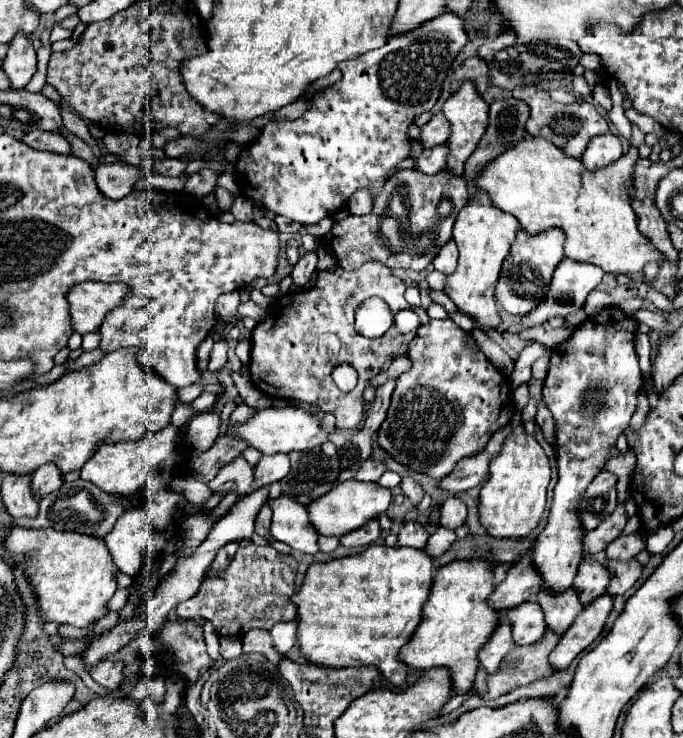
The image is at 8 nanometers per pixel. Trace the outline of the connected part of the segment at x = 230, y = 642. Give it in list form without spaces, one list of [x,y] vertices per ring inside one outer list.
[[[221,638],[219,640],[219,654],[225,660],[241,656],[241,640],[239,638]]]

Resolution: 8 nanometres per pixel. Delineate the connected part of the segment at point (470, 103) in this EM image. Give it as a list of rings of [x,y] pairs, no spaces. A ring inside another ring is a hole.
[[[463,82],[461,88],[443,104],[443,114],[451,124],[451,134],[447,138],[449,156],[447,156],[447,166],[445,166],[451,176],[463,176],[465,160],[473,154],[475,146],[479,144],[487,128],[487,112],[489,112],[489,104],[477,92],[473,92],[473,86],[469,86],[469,82]]]

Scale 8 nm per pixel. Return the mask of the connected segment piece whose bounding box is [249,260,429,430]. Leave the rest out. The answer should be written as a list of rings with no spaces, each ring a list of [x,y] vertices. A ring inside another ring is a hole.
[[[371,260],[357,270],[323,270],[317,274],[317,284],[311,290],[291,290],[273,300],[267,308],[267,318],[253,330],[249,362],[249,378],[253,386],[271,398],[295,398],[305,404],[315,404],[323,412],[335,414],[339,430],[355,428],[363,420],[365,410],[361,394],[367,380],[375,376],[387,360],[403,356],[415,336],[415,332],[403,334],[395,326],[375,340],[357,334],[355,310],[371,296],[385,300],[393,314],[399,310],[413,310],[417,312],[421,324],[429,322],[429,316],[423,308],[411,306],[405,300],[405,284],[381,262]],[[341,362],[355,366],[359,372],[359,382],[351,392],[341,392],[331,382],[331,372]]]

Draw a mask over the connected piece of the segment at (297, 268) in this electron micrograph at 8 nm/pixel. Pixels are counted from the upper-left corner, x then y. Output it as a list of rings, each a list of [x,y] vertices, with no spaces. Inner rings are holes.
[[[313,252],[303,254],[299,258],[299,262],[293,266],[293,272],[291,272],[293,286],[303,286],[313,276],[315,266],[317,266],[317,254],[313,254]]]

